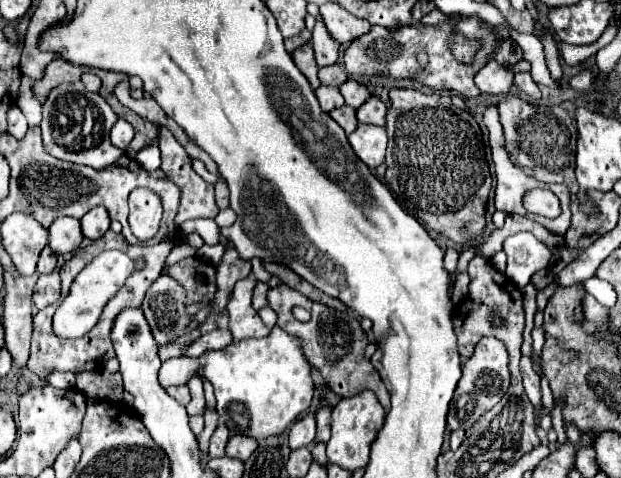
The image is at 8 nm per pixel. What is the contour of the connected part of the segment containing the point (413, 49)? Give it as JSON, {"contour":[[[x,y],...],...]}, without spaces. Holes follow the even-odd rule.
{"contour":[[[463,17],[455,29],[451,29],[447,23],[439,25],[409,25],[403,29],[389,31],[385,27],[371,27],[369,33],[357,37],[351,41],[351,45],[343,53],[345,69],[355,75],[379,75],[379,77],[389,77],[389,79],[411,79],[419,81],[425,87],[431,87],[435,91],[453,91],[461,93],[465,97],[475,97],[479,95],[479,89],[473,83],[473,75],[485,65],[485,55],[493,49],[493,39],[489,47],[481,47],[477,51],[477,57],[469,65],[461,65],[453,53],[449,53],[449,37],[453,33],[461,33],[465,37],[473,37],[475,41],[481,39],[481,35],[487,35],[487,31],[481,27],[481,19],[477,17]],[[419,51],[425,51],[429,55],[429,65],[421,67],[415,59]]]}

